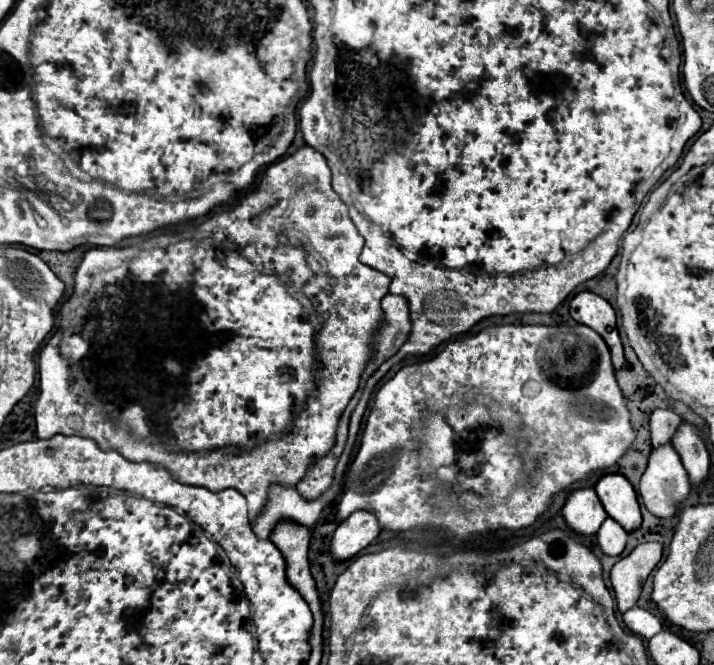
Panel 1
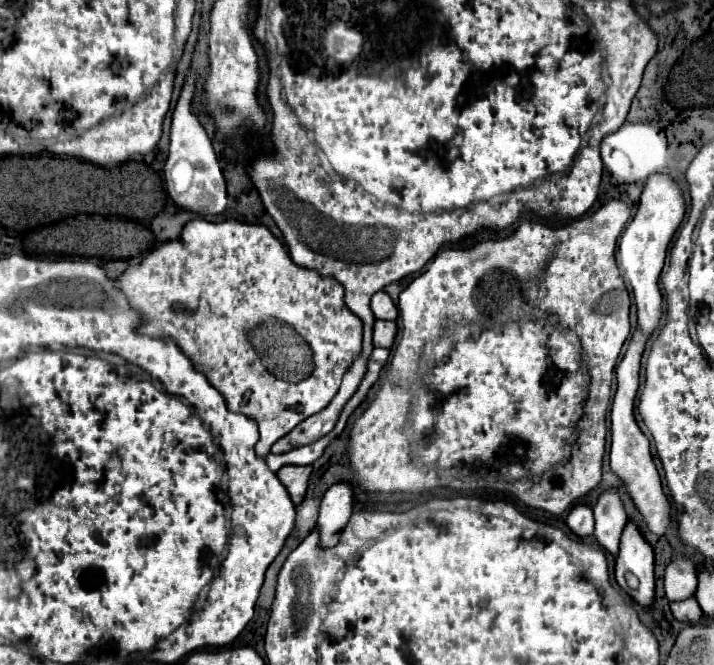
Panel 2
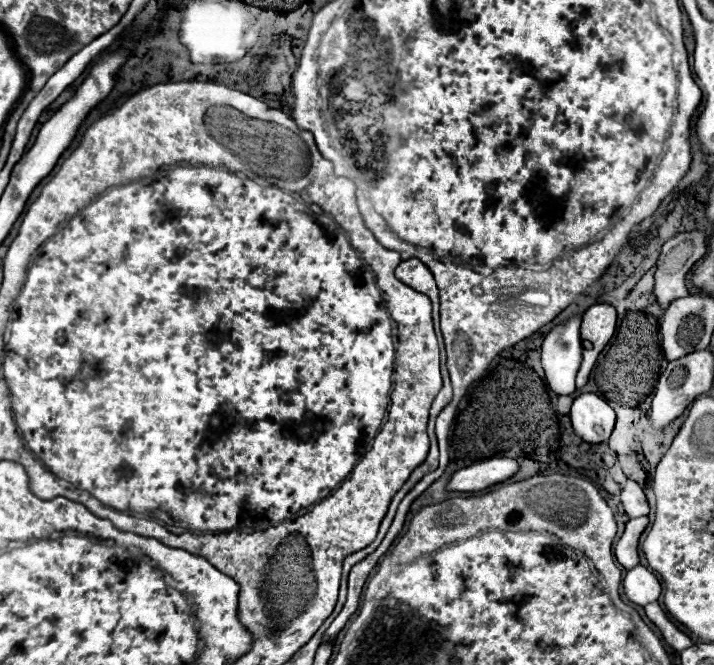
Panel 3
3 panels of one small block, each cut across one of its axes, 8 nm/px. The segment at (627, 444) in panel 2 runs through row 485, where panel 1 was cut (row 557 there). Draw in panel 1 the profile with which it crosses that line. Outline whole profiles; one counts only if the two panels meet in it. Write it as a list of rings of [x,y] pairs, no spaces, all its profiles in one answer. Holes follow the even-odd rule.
[[[644,542],[638,544],[626,558],[616,562],[610,570],[610,582],[616,594],[620,610],[628,610],[636,604],[644,580],[662,560],[662,544]]]

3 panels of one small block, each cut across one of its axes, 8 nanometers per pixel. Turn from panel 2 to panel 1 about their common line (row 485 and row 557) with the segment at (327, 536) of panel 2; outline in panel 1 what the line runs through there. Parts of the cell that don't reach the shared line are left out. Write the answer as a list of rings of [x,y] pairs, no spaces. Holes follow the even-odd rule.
[[[358,510],[352,512],[350,518],[346,518],[342,524],[338,524],[332,542],[330,542],[330,552],[334,560],[348,560],[354,554],[358,554],[362,548],[370,546],[378,534],[380,534],[380,524],[374,512],[370,510]]]

